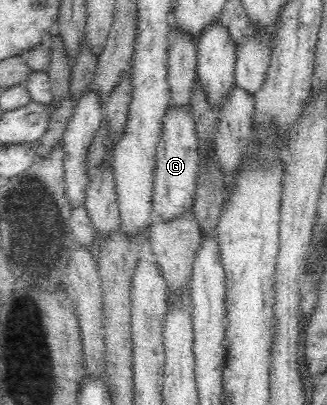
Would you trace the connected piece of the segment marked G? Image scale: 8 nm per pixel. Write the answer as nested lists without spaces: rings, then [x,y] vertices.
[[[170,101],[160,122],[160,135],[156,143],[155,173],[152,189],[152,209],[162,221],[168,221],[192,209],[196,195],[199,159],[199,141],[192,114],[192,106],[176,106]]]

